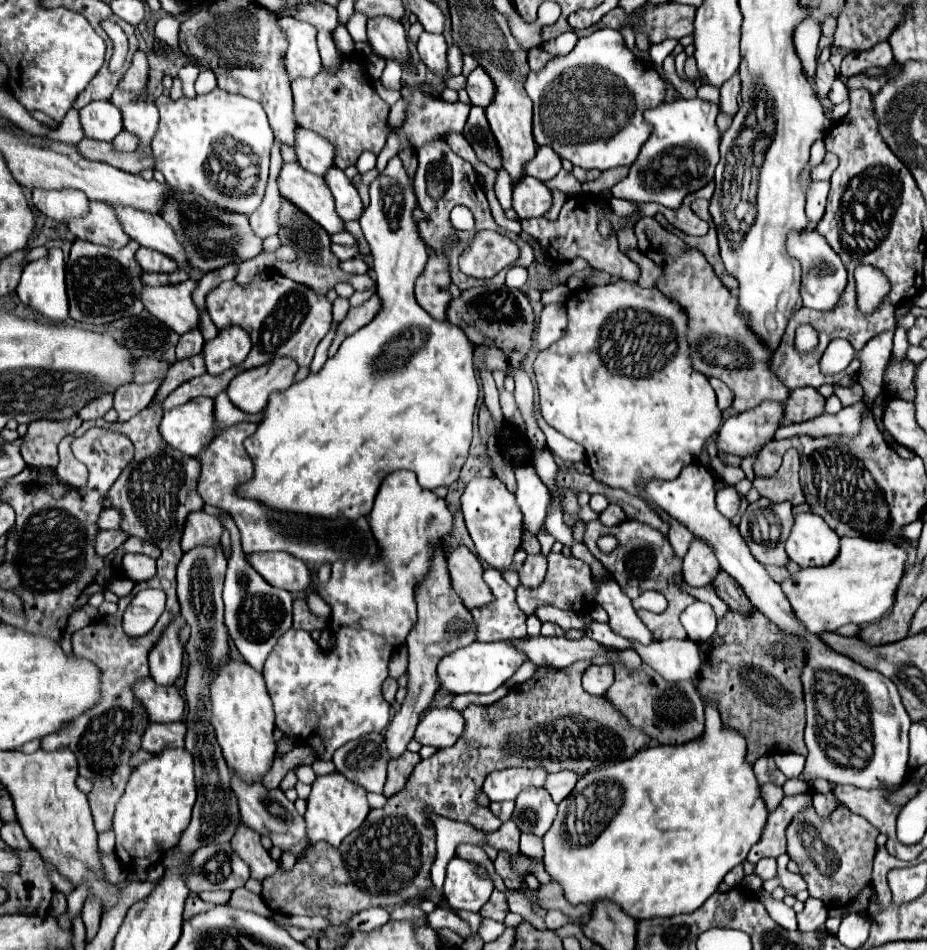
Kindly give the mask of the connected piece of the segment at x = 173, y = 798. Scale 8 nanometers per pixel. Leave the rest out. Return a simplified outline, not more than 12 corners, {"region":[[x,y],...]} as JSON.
{"region":[[193,758],[139,764],[113,816],[117,858],[159,862],[189,826]]}

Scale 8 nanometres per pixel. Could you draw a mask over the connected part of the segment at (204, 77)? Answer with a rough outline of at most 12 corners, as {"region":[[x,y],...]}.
{"region":[[201,70],[201,92],[209,92],[217,86],[215,74]]}

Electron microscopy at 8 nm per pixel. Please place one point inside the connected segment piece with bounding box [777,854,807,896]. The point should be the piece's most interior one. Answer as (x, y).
(792, 883)

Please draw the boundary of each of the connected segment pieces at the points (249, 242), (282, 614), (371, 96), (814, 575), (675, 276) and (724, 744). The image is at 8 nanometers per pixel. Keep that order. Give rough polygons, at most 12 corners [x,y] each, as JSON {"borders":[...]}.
{"borders":[[[167,188],[161,216],[201,274],[263,250],[247,216]],[[223,512],[233,554],[223,590],[225,626],[261,672],[291,628],[293,598],[245,562],[239,528]],[[367,64],[291,82],[297,124],[355,164],[387,140]],[[841,538],[781,588],[807,634],[891,608],[907,552]],[[655,218],[639,250],[687,314],[691,366],[735,412],[789,390],[707,258]],[[743,736],[589,770],[543,836],[571,904],[695,912],[761,840]]]}

